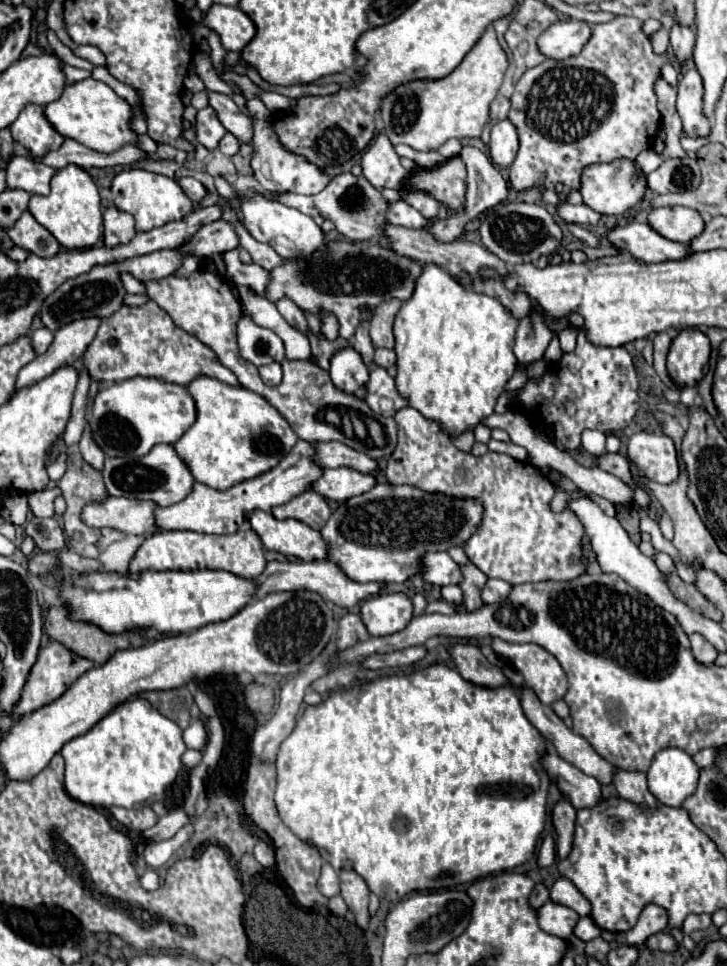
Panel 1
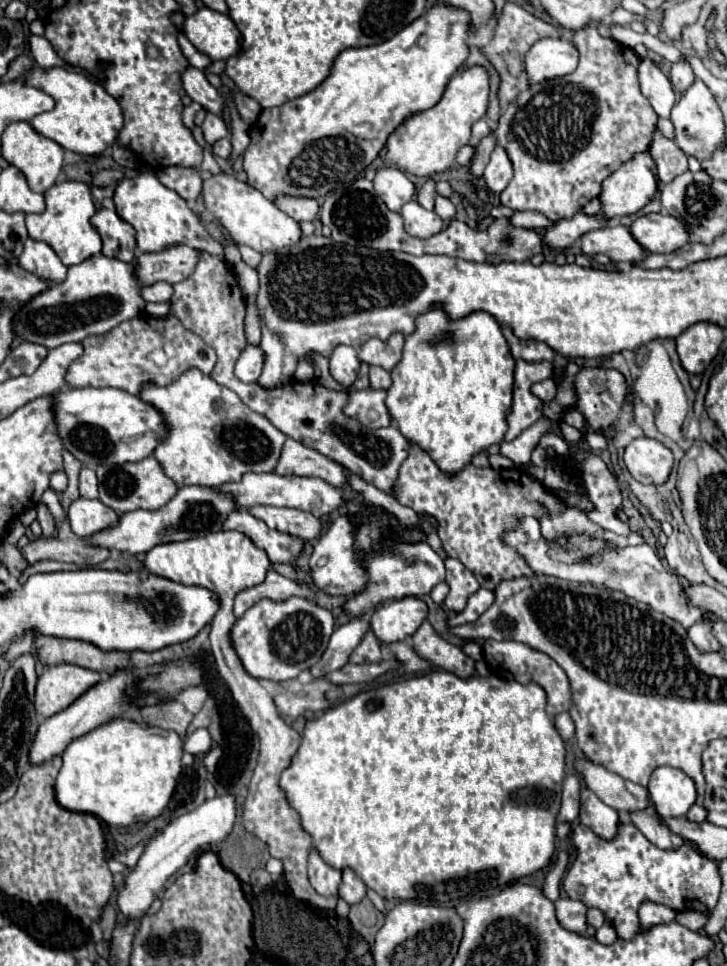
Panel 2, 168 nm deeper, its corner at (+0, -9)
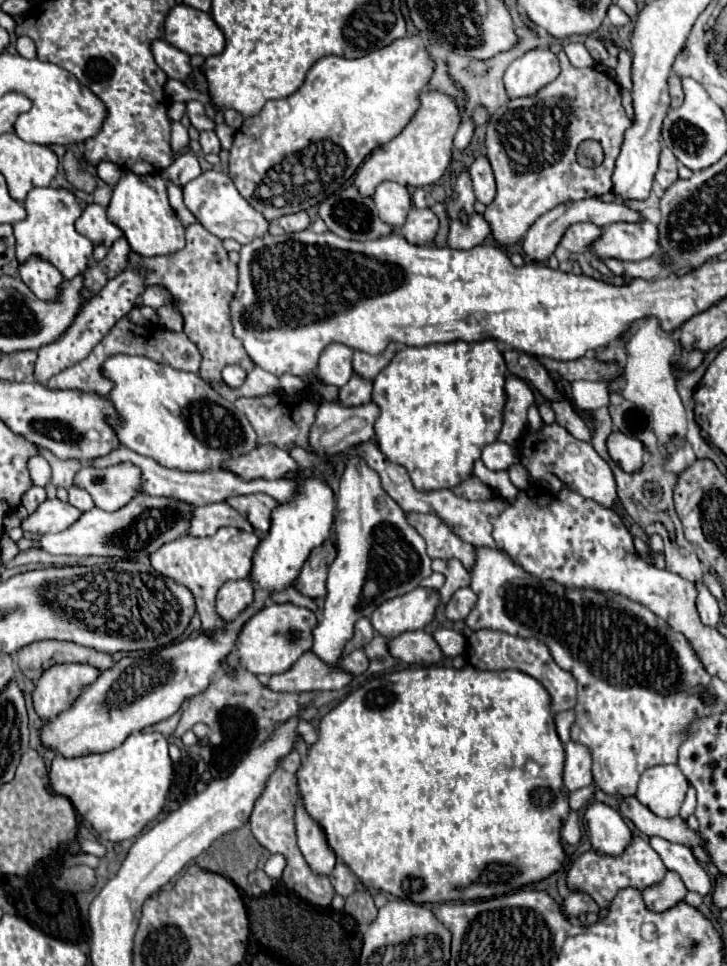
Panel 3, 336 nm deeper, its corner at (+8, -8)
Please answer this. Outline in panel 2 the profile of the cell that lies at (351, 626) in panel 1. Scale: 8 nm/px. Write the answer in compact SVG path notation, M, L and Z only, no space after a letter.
M368 631L362 639L362 643L352 651L350 655L350 663L378 663L382 657L380 657L380 643L378 639L374 637L372 631Z

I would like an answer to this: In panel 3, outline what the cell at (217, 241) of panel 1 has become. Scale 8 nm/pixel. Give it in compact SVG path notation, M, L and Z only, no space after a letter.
M124 270L122 274L118 274L116 278L112 278L92 300L88 300L76 314L76 318L72 320L70 328L52 344L46 344L38 350L38 360L34 366L34 380L40 384L46 384L54 374L60 374L62 370L78 364L80 360L86 358L86 354L90 354L90 350L110 332L110 328L124 316L128 316L128 312L136 306L138 298L144 292L144 272L136 272L136 270Z

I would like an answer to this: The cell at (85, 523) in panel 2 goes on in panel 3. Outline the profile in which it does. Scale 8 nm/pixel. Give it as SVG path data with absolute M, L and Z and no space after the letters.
M58 498L42 502L34 514L28 514L22 520L22 530L24 532L34 532L34 534L46 534L46 532L62 532L68 526L72 526L80 516L80 510L70 506L68 502L62 502Z

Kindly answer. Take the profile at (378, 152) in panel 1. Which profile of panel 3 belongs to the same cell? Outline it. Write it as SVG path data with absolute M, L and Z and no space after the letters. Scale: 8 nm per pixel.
M382 182L376 188L374 204L382 222L392 228L402 228L406 222L406 214L412 208L412 198L406 186L400 186L396 182Z

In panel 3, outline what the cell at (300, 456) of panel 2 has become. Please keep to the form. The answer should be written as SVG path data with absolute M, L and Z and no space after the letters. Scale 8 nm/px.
M274 444L258 446L250 454L244 454L242 458L230 458L224 470L230 470L238 474L242 480L250 482L256 478L282 478L290 470L298 470L298 464L290 458L290 454Z

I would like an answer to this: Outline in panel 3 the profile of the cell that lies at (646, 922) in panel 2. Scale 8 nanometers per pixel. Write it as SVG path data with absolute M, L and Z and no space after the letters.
M666 872L662 882L658 886L650 886L644 890L644 902L654 910L654 912L664 912L672 906L676 906L680 900L686 896L686 886L682 886L682 878L674 872Z

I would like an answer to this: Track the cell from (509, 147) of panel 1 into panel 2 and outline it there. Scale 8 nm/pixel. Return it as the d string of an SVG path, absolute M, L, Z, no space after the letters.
M496 145L496 149L490 155L490 161L484 169L486 185L490 187L490 191L502 193L506 189L506 185L510 183L510 175L512 175L510 157L506 155L506 151L502 151L502 147Z

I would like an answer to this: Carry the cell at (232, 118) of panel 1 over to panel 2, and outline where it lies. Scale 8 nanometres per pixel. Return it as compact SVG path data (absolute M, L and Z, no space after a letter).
M188 67L182 75L182 83L184 83L184 91L188 93L188 97L196 103L200 103L206 111L222 117L222 111L224 111L224 99L222 95L206 81L204 73L194 69L194 67Z

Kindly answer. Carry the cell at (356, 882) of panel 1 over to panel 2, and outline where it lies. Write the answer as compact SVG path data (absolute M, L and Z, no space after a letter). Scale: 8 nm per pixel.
M344 869L342 871L342 883L340 883L340 897L354 905L360 903L366 897L366 885L362 883L362 879L352 871L352 869Z

